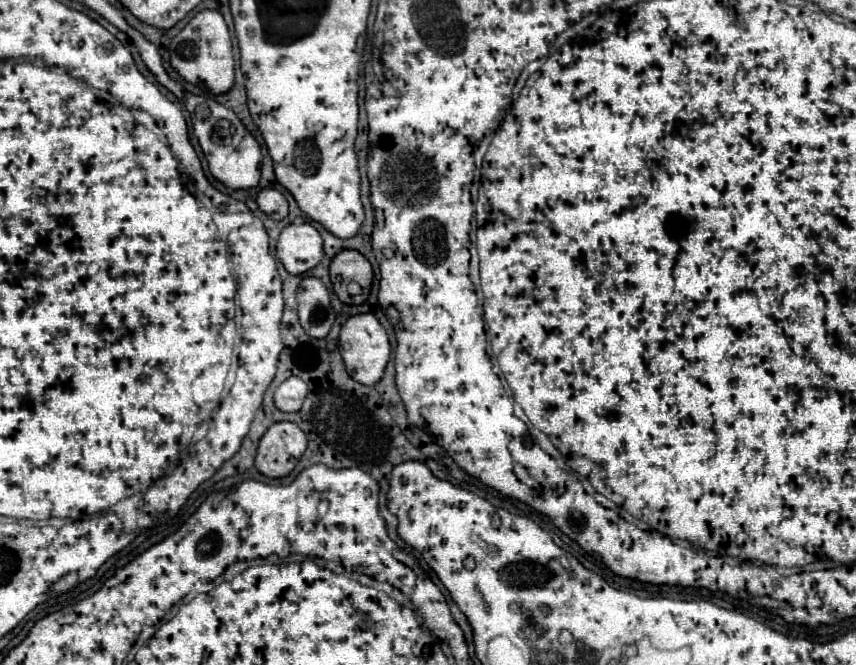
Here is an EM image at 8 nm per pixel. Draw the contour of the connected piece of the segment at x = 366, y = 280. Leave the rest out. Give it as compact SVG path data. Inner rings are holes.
M342 249L330 263L330 281L340 301L354 305L356 299L348 293L348 285L356 281L364 291L368 291L372 285L372 265L360 251Z

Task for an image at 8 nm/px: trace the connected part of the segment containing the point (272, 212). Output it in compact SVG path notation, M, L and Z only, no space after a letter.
M262 189L258 193L256 201L258 201L260 211L270 215L276 221L280 221L280 219L284 219L288 215L288 201L278 189Z

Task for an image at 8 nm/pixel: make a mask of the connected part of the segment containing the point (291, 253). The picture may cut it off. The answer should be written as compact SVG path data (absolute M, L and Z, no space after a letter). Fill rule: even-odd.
M312 223L288 225L276 243L276 255L288 273L300 275L316 267L324 255L322 237Z

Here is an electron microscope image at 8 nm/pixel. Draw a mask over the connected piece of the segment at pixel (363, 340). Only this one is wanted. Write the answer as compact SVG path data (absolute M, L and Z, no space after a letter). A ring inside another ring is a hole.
M358 313L348 317L348 321L342 325L340 331L340 355L346 363L348 375L354 381L360 381L362 385L376 385L386 369L386 363L390 359L390 343L388 333L380 325L380 321L372 313Z

